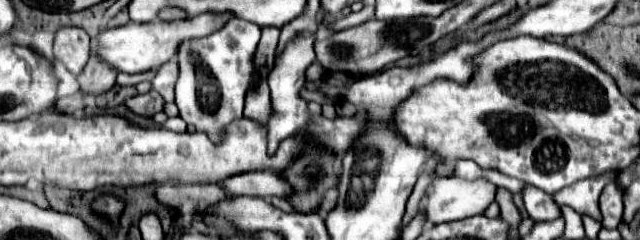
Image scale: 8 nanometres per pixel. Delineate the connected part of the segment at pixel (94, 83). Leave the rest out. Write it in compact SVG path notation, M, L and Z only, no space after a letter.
M90 56L84 72L78 76L78 82L86 94L98 96L116 84L116 76L118 72L112 72L108 64L104 64L104 60L96 60L96 56Z

